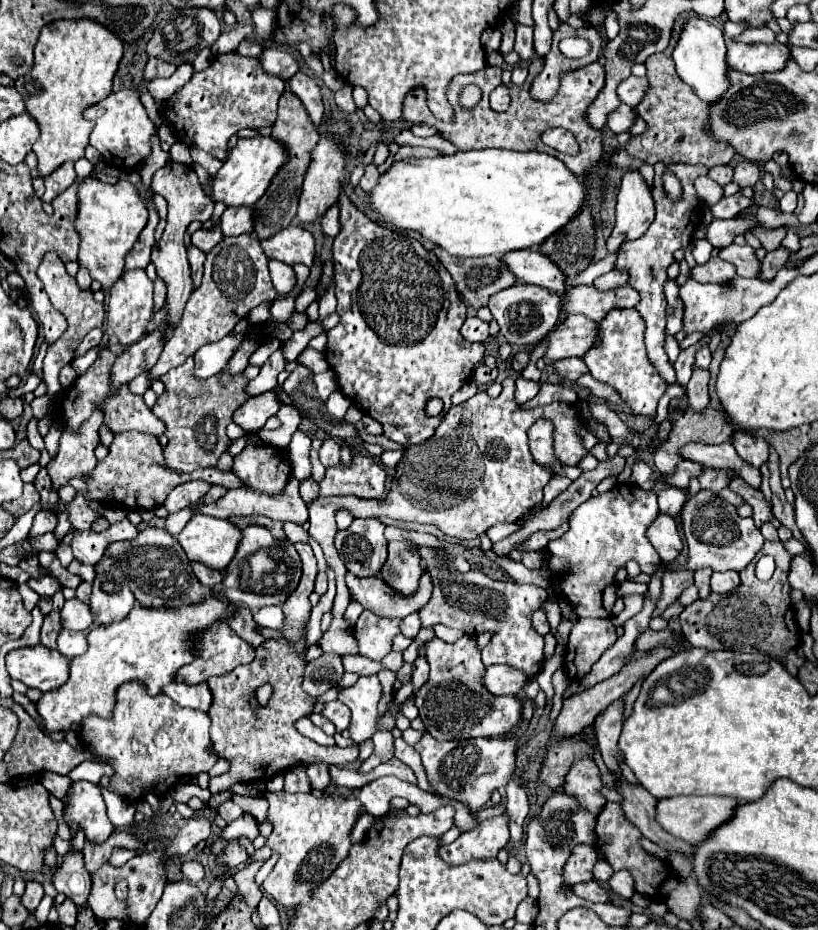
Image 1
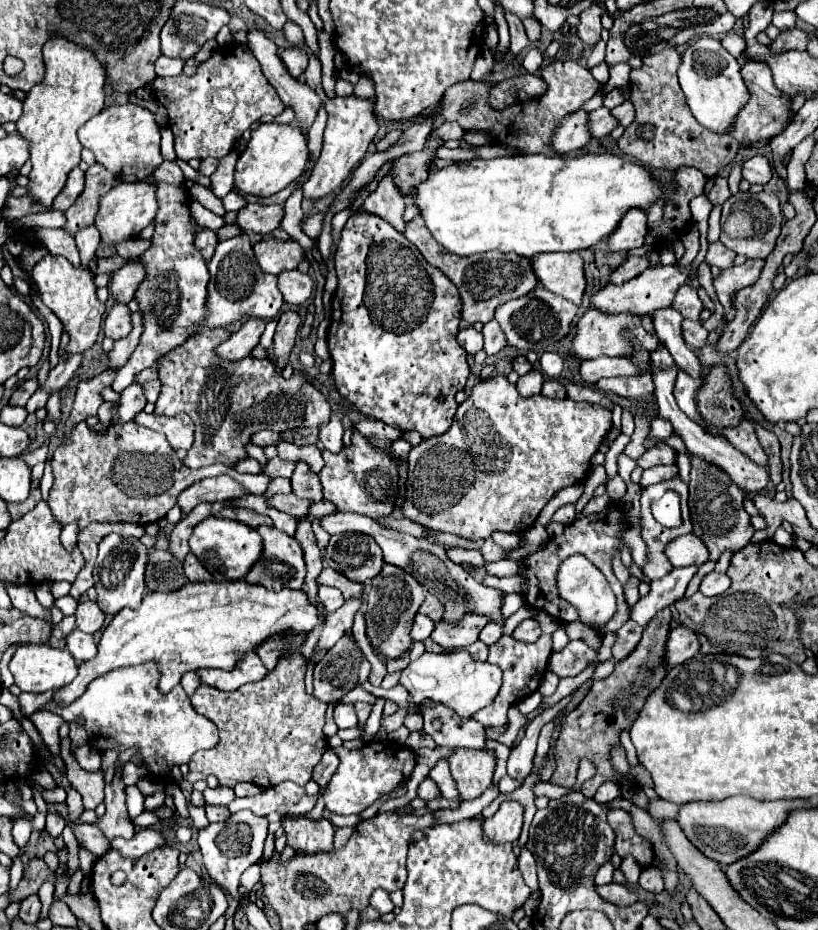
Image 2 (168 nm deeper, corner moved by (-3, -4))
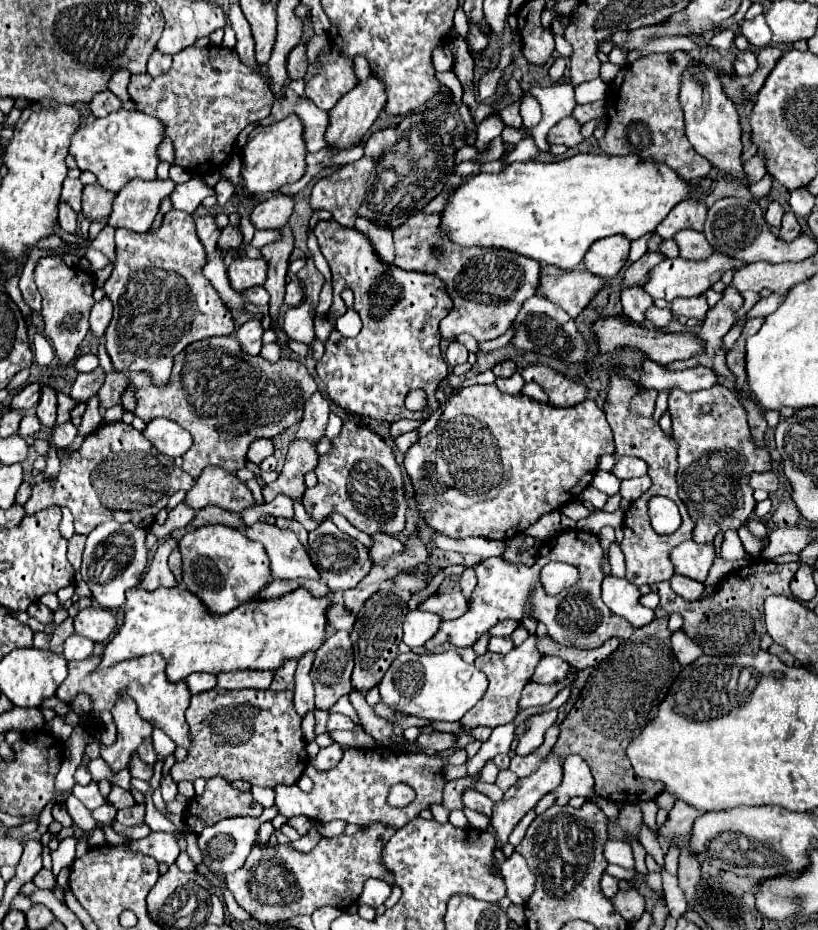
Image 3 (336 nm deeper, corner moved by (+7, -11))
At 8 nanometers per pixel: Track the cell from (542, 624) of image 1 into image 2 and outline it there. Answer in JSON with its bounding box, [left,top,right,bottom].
[514,619,542,643]

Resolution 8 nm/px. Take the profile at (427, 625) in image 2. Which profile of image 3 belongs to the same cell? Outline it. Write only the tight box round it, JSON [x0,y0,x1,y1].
[404,610,442,648]

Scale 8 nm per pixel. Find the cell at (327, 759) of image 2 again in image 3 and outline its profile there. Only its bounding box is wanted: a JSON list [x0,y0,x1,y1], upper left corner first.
[310,742,344,770]

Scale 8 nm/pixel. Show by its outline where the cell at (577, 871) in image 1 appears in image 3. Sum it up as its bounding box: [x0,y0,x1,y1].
[600,874,618,898]

